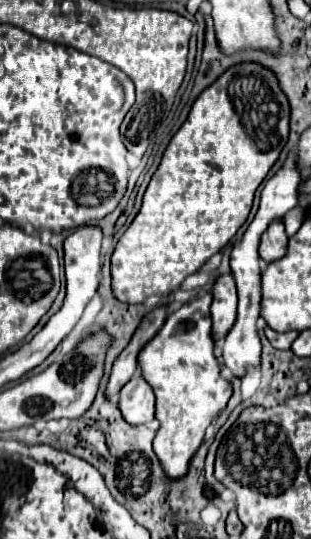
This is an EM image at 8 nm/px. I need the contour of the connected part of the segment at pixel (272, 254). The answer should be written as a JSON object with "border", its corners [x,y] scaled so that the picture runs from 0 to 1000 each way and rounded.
{"border":[[[881,410],[855,432],[842,436],[842,451],[836,451],[836,481],[849,488],[875,488],[900,477],[913,477],[926,458],[926,440],[913,432],[913,417],[907,410]]]}

